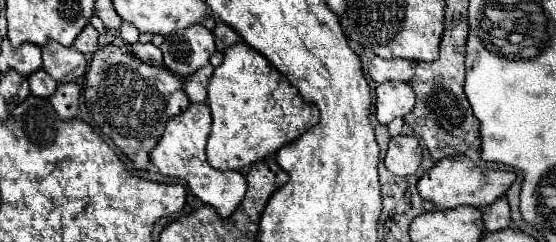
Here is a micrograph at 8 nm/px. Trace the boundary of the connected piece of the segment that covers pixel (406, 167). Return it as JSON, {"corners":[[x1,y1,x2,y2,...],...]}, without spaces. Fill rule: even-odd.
{"corners":[[397,135,389,141,389,149,385,155,385,167,399,175,413,175,419,165,423,161,423,149,419,145,419,139,415,137,405,137,405,135]]}

